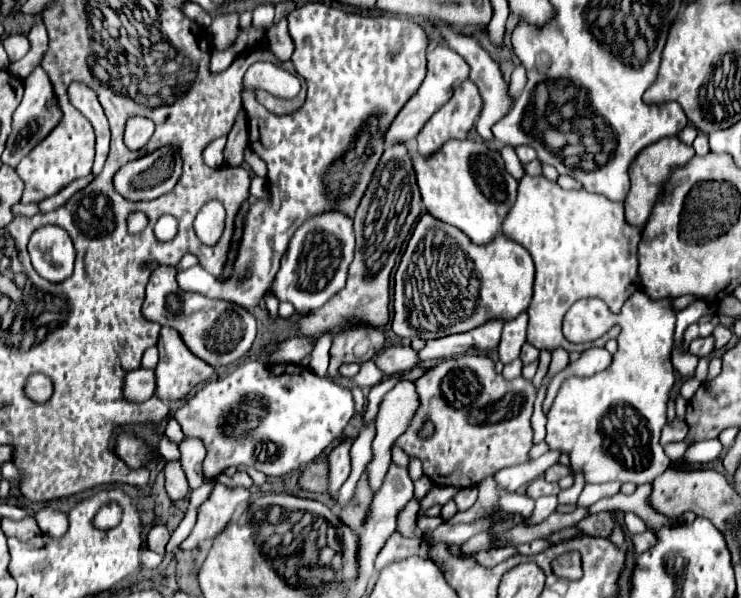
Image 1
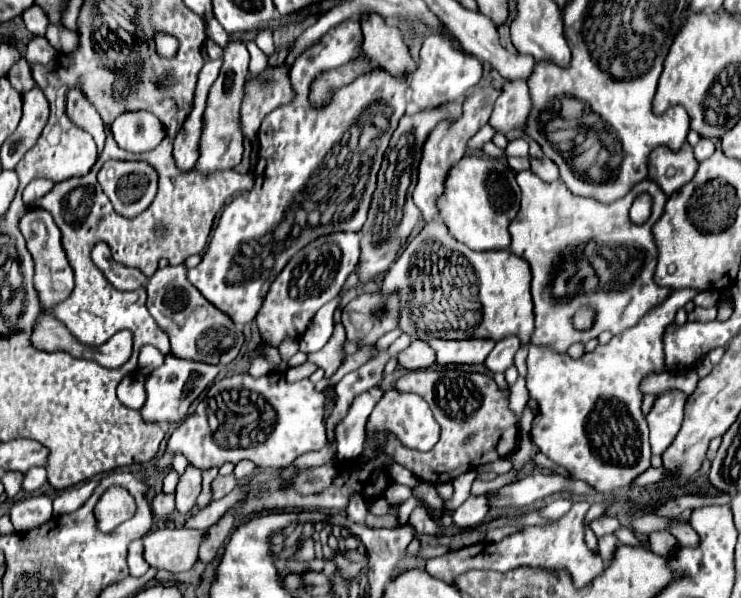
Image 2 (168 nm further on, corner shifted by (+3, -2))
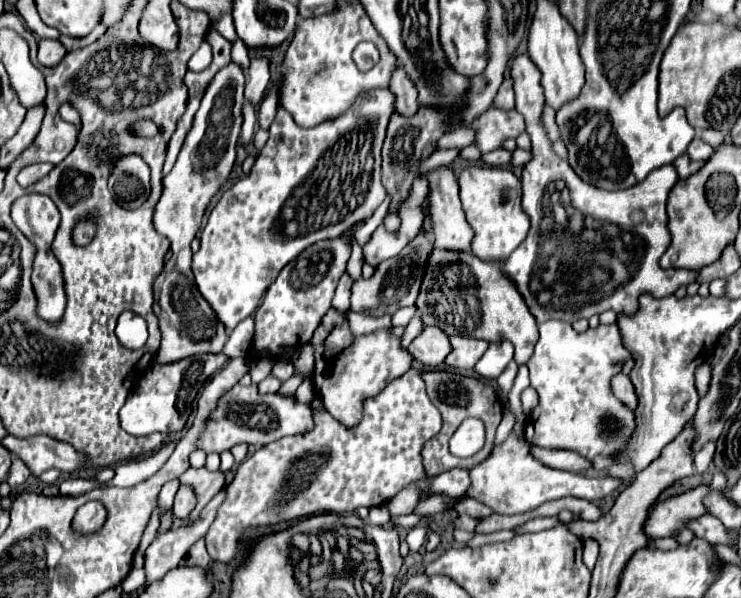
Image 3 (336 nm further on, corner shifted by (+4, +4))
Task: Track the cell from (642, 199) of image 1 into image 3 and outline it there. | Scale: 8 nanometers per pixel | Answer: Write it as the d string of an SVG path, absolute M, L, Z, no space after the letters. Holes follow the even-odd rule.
M683 154L683 156L679 156L679 158L673 162L673 166L675 166L679 178L689 178L691 174L695 174L695 172L703 166L703 162L693 162L687 154Z

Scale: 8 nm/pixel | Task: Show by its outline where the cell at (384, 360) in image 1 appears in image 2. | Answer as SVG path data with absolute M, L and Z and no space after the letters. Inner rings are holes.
M414 340L406 350L402 350L398 354L398 360L408 370L422 370L422 368L434 366L436 354L434 354L434 350L432 350L432 346L428 342Z

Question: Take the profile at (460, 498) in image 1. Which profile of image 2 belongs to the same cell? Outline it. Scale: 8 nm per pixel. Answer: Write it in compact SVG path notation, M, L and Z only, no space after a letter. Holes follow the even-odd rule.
M486 495L470 496L460 508L454 510L452 520L458 528L474 528L488 516L488 497Z

